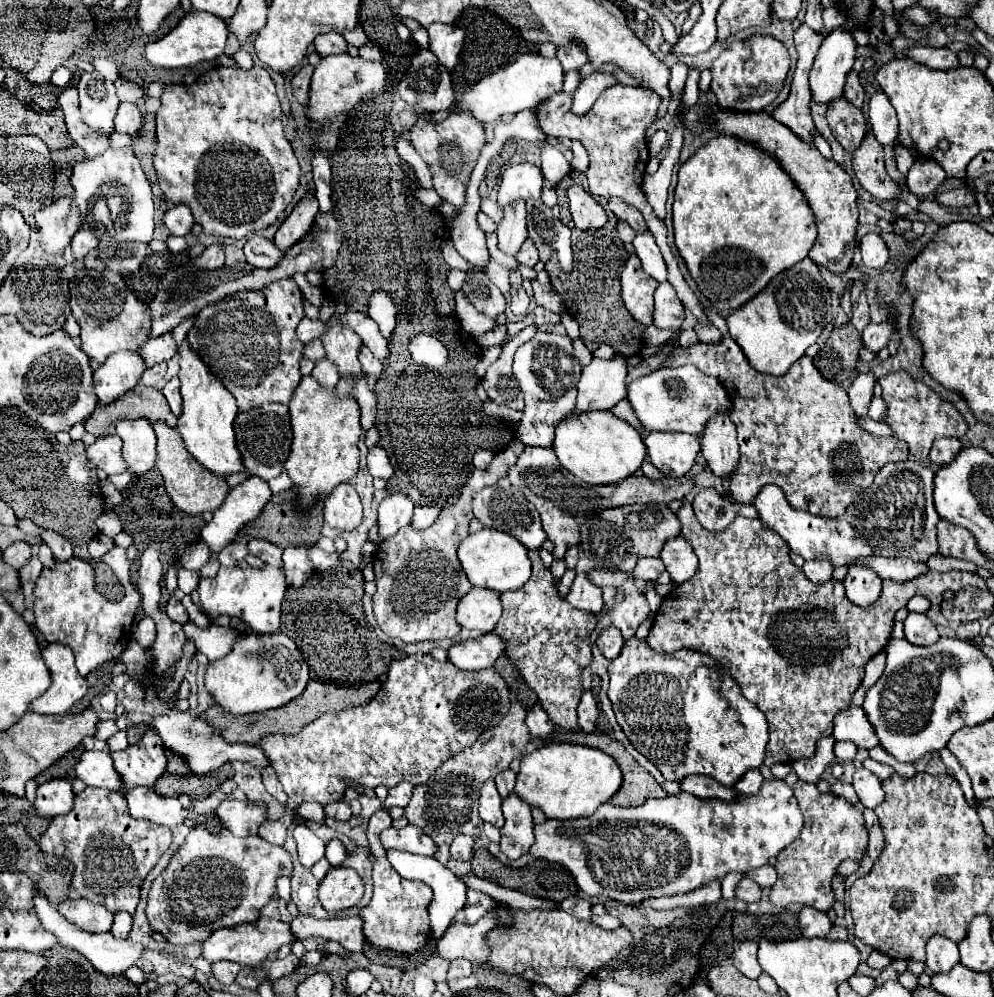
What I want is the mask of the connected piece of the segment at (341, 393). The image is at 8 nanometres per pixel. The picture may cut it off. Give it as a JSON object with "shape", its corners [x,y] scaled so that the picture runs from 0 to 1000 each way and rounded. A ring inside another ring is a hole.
{"shape":[[[362,376],[360,380],[348,378],[342,380],[342,384],[336,388],[336,394],[340,398],[356,398],[358,404],[362,406],[362,416],[364,416],[364,428],[370,430],[376,426],[376,418],[378,418],[378,398],[372,394],[366,376]]]}

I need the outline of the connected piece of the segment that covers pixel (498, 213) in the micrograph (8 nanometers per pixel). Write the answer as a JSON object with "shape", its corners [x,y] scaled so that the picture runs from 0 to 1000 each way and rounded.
{"shape":[[[487,200],[485,206],[483,206],[483,210],[485,210],[485,212],[487,212],[499,226],[503,226],[503,222],[505,222],[505,210],[499,206],[499,202]]]}

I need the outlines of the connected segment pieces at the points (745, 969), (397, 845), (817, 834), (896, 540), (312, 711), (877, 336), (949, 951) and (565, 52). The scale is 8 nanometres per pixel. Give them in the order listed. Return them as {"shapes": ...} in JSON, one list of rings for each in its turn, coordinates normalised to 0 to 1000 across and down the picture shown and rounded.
{"shapes":[[[[746,944],[742,948],[742,952],[738,954],[738,958],[736,958],[736,964],[738,964],[740,972],[746,978],[755,980],[755,982],[763,982],[763,978],[767,976],[765,974],[765,966],[761,962],[761,956],[763,956],[763,946],[759,946],[759,944]]],[[[408,827],[404,831],[386,831],[382,836],[382,846],[386,852],[398,852],[421,858],[437,858],[439,854],[435,842],[429,836],[423,836],[423,831],[416,831],[416,827]]],[[[809,783],[799,787],[799,799],[803,801],[805,813],[809,817],[809,829],[797,848],[783,856],[783,884],[777,888],[775,904],[785,910],[805,906],[833,914],[839,906],[835,882],[847,864],[865,864],[873,856],[873,831],[869,827],[867,815],[849,799],[839,795],[825,795],[821,787]]],[[[907,462],[889,466],[879,484],[869,490],[851,517],[843,523],[823,519],[811,513],[801,513],[789,498],[783,486],[769,486],[759,498],[757,507],[769,527],[779,531],[793,549],[809,561],[831,561],[845,569],[861,559],[889,557],[889,559],[915,559],[922,565],[932,565],[934,559],[944,555],[942,525],[944,515],[938,503],[940,470],[924,462]]],[[[310,683],[310,691],[298,703],[282,711],[274,711],[270,715],[254,715],[245,719],[235,719],[235,717],[227,717],[219,707],[213,707],[209,713],[201,717],[201,721],[205,721],[211,729],[215,729],[225,739],[227,745],[260,747],[268,737],[276,737],[276,735],[298,737],[304,733],[306,727],[310,727],[314,721],[320,721],[326,715],[342,715],[352,709],[370,707],[370,703],[374,703],[374,699],[382,693],[384,687],[366,687],[366,691],[338,691],[338,689],[340,687],[326,687],[326,683]]],[[[895,314],[895,322],[891,326],[873,326],[867,334],[867,346],[879,354],[891,348],[897,332],[899,332],[899,316]]],[[[940,938],[932,946],[932,970],[938,976],[952,976],[964,966],[964,948],[952,940]]],[[[573,45],[571,49],[561,49],[559,57],[565,63],[567,73],[571,73],[573,69],[584,69],[586,65],[592,63],[592,59],[588,57],[588,49],[584,49],[584,45]]]]}

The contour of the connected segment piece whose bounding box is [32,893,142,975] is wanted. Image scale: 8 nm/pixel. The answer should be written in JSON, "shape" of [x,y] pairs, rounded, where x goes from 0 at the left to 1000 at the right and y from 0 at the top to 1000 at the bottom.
{"shape":[[[36,896],[36,898],[32,900],[32,916],[38,918],[42,930],[44,930],[46,934],[50,934],[50,936],[58,942],[60,948],[64,948],[64,950],[68,950],[68,952],[85,958],[85,960],[87,960],[101,976],[105,976],[105,978],[125,976],[125,974],[131,972],[131,970],[137,966],[137,962],[143,958],[143,950],[141,950],[141,948],[131,948],[131,946],[127,946],[127,944],[117,944],[111,936],[89,936],[89,934],[82,934],[82,932],[78,932],[76,928],[68,926],[64,920],[60,920],[60,916],[56,914],[56,908],[52,908],[52,906],[50,906],[44,898],[40,898],[40,896]]]}

